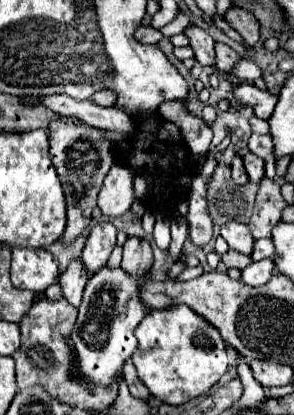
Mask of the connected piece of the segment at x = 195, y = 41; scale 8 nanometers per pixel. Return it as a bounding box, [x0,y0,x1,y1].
[186,25,216,67]

